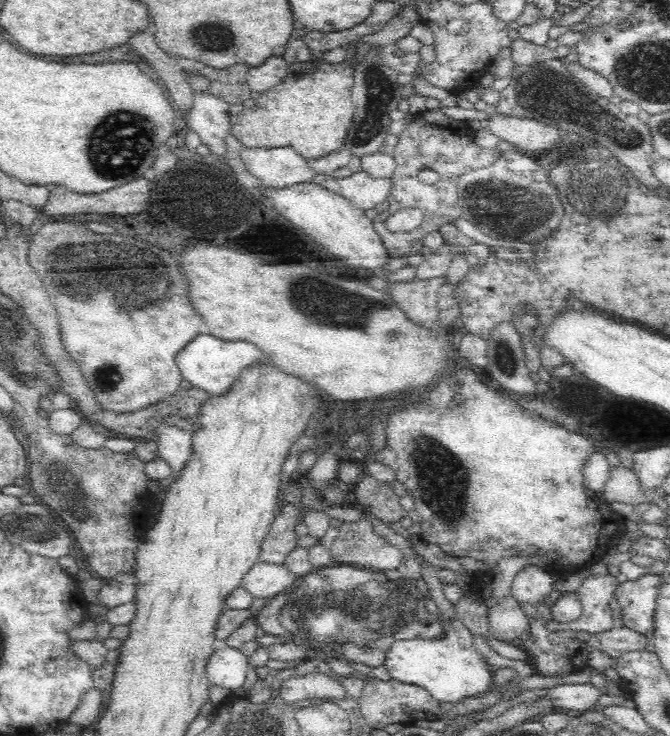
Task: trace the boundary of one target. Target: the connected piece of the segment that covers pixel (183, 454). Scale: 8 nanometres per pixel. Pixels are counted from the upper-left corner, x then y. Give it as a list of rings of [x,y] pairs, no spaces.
[[[164,424],[158,432],[159,456],[166,460],[174,472],[182,470],[192,454],[190,431],[182,429],[182,426],[176,427],[176,424]]]

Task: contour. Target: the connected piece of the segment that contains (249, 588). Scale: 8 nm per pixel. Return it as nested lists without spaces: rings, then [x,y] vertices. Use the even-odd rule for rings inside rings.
[[[256,562],[242,578],[240,588],[244,588],[254,599],[270,600],[278,594],[291,590],[299,581],[284,566],[266,562]]]

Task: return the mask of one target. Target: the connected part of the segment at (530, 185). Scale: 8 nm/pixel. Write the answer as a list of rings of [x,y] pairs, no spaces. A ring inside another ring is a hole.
[[[513,148],[510,151],[499,154],[497,160],[490,165],[467,171],[457,180],[459,205],[462,207],[461,219],[469,221],[483,234],[492,239],[503,241],[520,241],[536,243],[544,241],[546,237],[560,225],[564,217],[562,202],[556,193],[556,187],[548,181],[548,172],[544,163],[539,163],[534,158]]]

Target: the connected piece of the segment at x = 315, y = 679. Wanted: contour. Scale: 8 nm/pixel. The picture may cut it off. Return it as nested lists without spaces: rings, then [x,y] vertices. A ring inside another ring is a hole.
[[[314,673],[302,677],[290,677],[277,688],[280,697],[286,703],[298,703],[301,699],[328,700],[344,699],[344,687],[337,677],[326,673]]]

